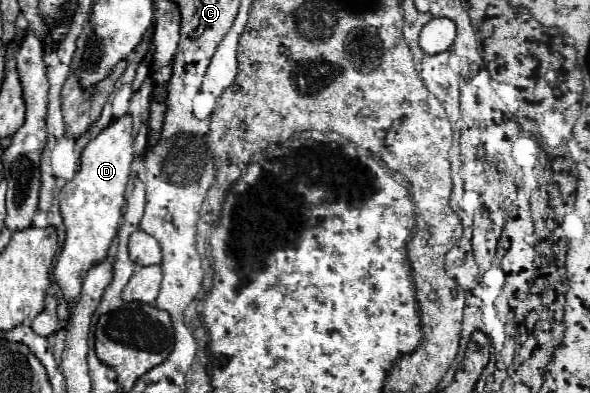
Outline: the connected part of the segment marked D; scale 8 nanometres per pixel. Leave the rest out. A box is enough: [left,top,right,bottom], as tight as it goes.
[53,116,133,302]

